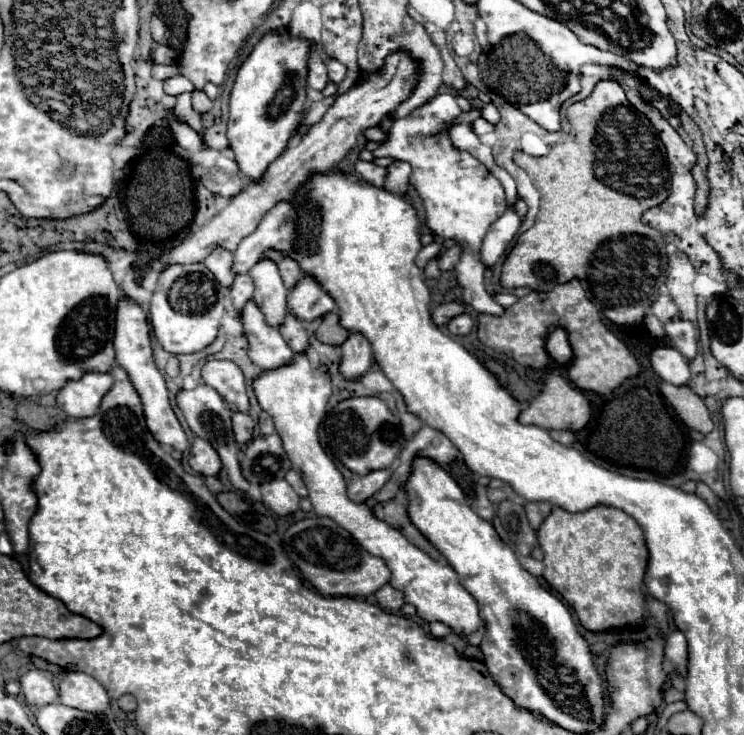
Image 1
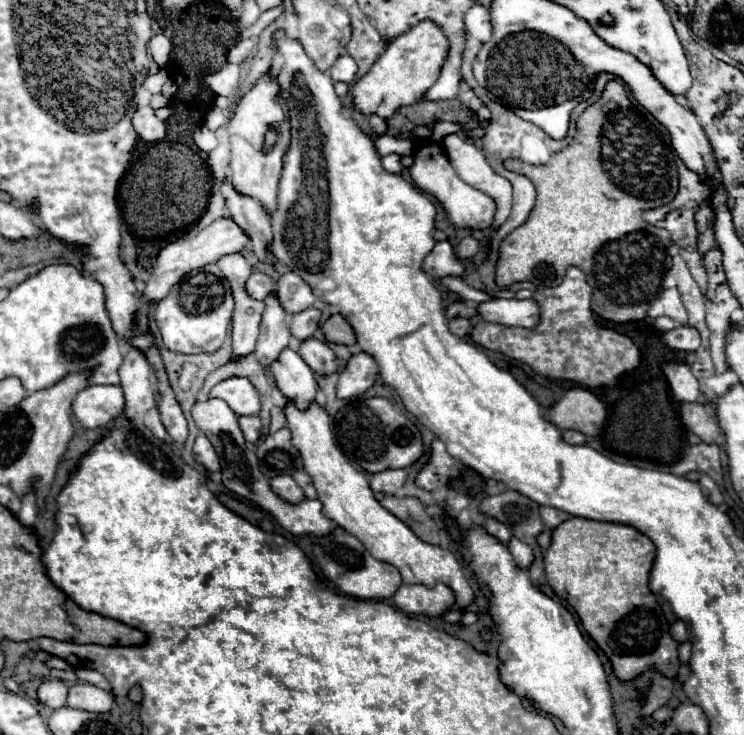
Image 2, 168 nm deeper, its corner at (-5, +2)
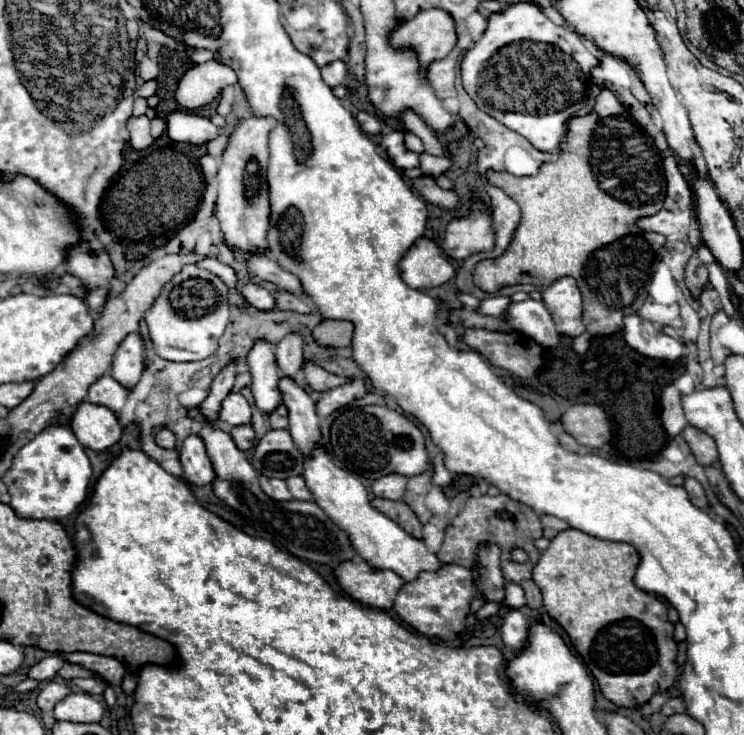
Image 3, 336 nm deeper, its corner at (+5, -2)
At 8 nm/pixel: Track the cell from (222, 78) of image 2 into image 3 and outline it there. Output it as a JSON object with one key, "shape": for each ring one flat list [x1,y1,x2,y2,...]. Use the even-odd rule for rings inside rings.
{"shape":[[226,86,226,88,222,90,220,102,218,102,218,114,226,116,226,114,230,112,230,108,232,108,232,102,234,102,234,90,232,90,232,86]]}

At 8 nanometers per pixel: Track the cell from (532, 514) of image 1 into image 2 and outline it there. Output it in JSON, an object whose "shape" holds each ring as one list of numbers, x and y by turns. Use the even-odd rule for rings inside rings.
{"shape":[[542,506,540,508,540,516,542,516,542,522,546,528,554,530,556,526,560,526,562,522,566,522,570,516,562,510,556,510,556,508,548,508,548,506]]}

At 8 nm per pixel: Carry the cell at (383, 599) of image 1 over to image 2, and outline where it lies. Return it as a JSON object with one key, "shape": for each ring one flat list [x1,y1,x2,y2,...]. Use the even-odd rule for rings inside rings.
{"shape":[[402,584,392,602,406,614,442,618,454,606,454,592,446,584]]}

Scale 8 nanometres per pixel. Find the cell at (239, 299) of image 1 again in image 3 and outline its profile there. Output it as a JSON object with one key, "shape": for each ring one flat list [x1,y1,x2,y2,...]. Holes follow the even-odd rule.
{"shape":[[248,282,244,288,242,288,242,296,246,298,248,304,252,304,254,308,260,308,260,310,272,310,274,308,274,298,268,290,264,290,260,284,254,284,254,282]]}

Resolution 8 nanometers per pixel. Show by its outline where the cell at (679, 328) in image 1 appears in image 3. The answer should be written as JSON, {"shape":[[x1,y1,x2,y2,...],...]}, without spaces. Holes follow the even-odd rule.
{"shape":[[630,314,624,318,624,338,628,346,638,350,642,356,658,360,678,360,684,354,684,344,666,336,650,320]]}

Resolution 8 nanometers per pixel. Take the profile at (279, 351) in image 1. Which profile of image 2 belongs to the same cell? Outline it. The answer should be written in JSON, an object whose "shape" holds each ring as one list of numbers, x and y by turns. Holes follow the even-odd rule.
{"shape":[[286,348,280,358,272,364,272,376,282,394,298,408,308,410,316,400,316,376,310,366,290,348]]}

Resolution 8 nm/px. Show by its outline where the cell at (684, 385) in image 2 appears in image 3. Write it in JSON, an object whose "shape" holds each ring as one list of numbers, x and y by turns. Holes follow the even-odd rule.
{"shape":[[674,384,666,386,666,390,662,394,662,424,670,436,678,436,682,432,682,428,688,424,680,398,682,396,674,388]]}

